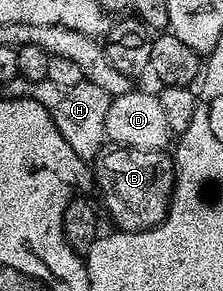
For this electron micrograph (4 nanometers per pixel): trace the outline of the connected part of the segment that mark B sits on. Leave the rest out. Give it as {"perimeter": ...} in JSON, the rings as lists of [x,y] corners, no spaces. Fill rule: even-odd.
{"perimeter":[[[110,147],[110,148],[107,148],[105,151],[99,153],[96,160],[93,162],[92,181],[95,181],[95,183],[98,184],[98,193],[100,196],[102,196],[102,205],[103,206],[101,205],[101,208],[104,210],[104,213],[105,213],[104,208],[106,208],[106,213],[108,216],[110,216],[111,223],[114,224],[111,226],[113,226],[113,228],[115,230],[121,231],[123,233],[142,233],[145,229],[151,229],[152,227],[156,227],[157,225],[159,225],[159,223],[162,220],[164,220],[166,218],[166,207],[167,207],[167,205],[170,204],[170,197],[174,193],[174,158],[173,158],[173,156],[171,156],[171,154],[169,152],[163,151],[161,149],[157,149],[156,151],[140,151],[139,149],[123,149],[121,147]]]}

